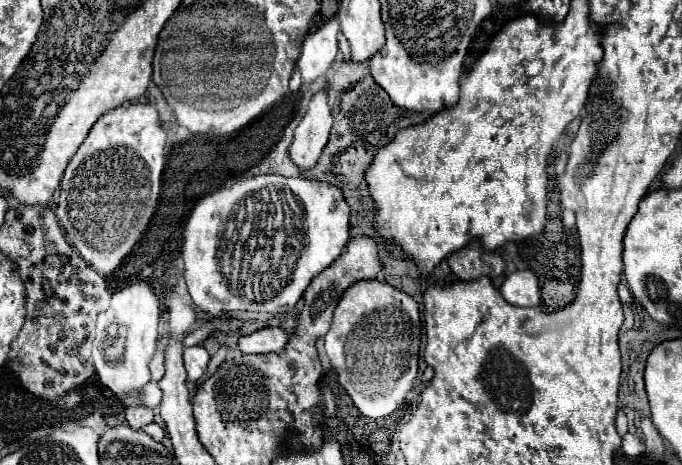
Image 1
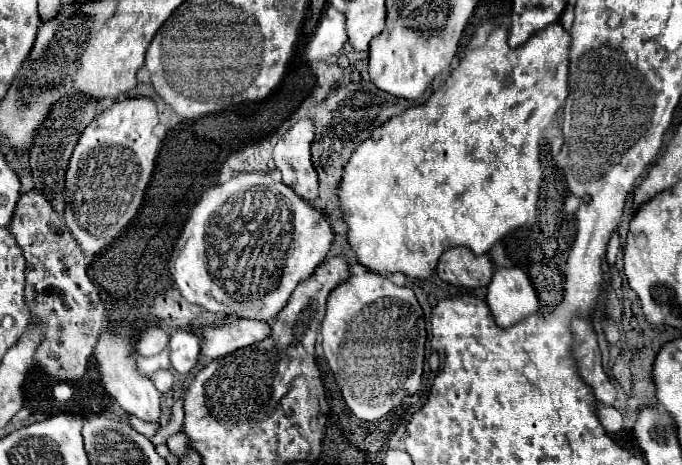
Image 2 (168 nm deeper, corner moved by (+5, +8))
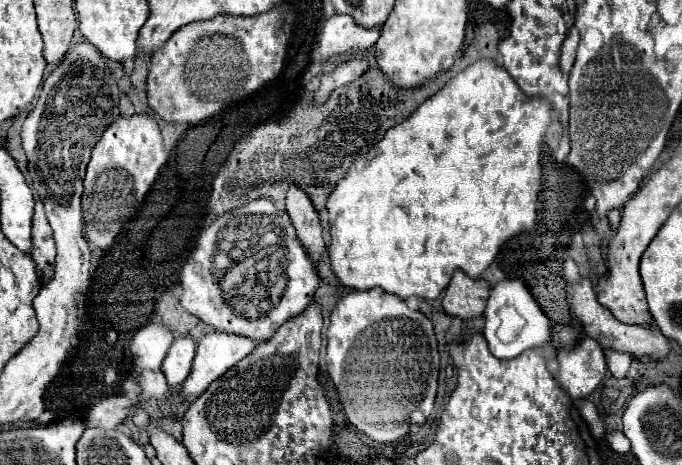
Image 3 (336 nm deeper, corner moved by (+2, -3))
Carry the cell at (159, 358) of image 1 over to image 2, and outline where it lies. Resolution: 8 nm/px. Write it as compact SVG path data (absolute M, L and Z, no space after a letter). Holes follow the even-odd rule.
M153 327L153 329L145 329L141 339L137 341L137 351L143 355L143 357L151 357L151 355L157 355L161 353L161 349L169 343L169 337L159 329L159 327Z

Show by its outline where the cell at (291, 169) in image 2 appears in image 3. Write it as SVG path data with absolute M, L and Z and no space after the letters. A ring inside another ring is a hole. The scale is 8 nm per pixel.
M296 186L288 188L286 212L292 220L292 226L296 228L296 236L302 242L306 254L310 256L312 264L318 266L322 260L322 254L326 252L326 244L322 238L322 226L320 226L318 214L312 208L312 202L302 188L296 188Z

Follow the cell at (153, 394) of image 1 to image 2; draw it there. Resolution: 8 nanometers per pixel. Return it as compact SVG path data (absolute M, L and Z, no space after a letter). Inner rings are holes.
M155 371L153 373L153 385L157 387L159 393L167 393L171 389L173 383L173 375L169 371Z

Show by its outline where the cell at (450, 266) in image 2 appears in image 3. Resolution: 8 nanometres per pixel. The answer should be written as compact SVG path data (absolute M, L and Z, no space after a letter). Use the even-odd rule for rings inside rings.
M456 272L452 276L450 286L442 298L444 312L448 316L456 316L460 320L478 318L484 312L486 300L490 294L490 286L484 280L472 280L464 272Z

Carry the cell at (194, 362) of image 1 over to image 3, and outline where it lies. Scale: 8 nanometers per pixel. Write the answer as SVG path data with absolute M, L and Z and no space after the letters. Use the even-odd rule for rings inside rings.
M176 338L172 342L172 348L168 350L168 356L164 358L162 372L170 386L182 384L184 378L190 374L190 366L196 354L196 342L192 338Z

